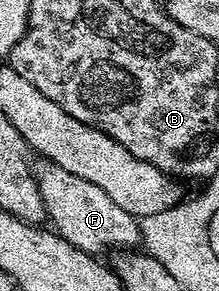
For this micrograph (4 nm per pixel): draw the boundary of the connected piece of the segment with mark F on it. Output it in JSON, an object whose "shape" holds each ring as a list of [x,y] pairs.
{"shape":[[[46,160],[36,161],[33,169],[46,221],[69,244],[96,256],[102,255],[102,250],[115,252],[140,245],[137,219],[125,212],[125,208],[117,208],[97,184],[89,184],[89,180],[81,180],[81,176],[73,176],[73,172],[65,172],[65,168]]]}

